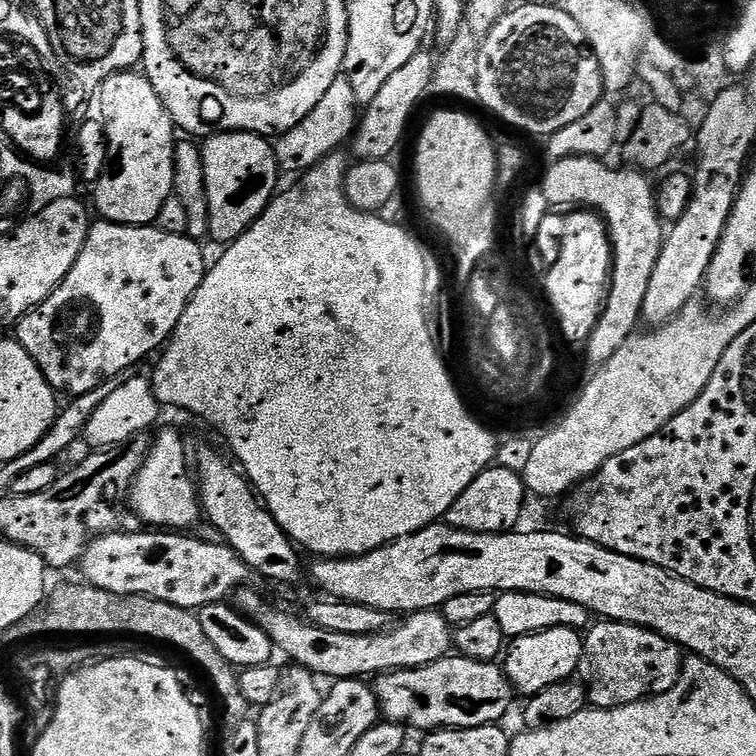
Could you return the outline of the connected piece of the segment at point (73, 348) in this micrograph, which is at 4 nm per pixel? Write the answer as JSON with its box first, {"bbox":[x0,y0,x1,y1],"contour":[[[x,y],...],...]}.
{"bbox":[14,223,206,398],"contour":[[[99,223],[89,227],[86,242],[63,282],[14,328],[15,339],[30,354],[49,386],[60,394],[69,392],[72,398],[94,390],[112,376],[127,373],[132,370],[127,368],[152,351],[163,349],[206,271],[199,246],[188,236],[159,232],[156,226]]]}

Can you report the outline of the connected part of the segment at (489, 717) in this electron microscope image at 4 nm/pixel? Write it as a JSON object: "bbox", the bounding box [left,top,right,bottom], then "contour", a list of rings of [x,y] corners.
{"bbox":[374,654,514,734],"contour":[[[449,654],[421,668],[381,675],[375,681],[374,691],[383,719],[409,729],[421,728],[424,734],[442,728],[473,728],[503,721],[512,704],[514,689],[503,667],[488,663],[462,654]]]}

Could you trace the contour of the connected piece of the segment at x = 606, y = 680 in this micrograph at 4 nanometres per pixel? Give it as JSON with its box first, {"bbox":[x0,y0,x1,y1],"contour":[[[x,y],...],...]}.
{"bbox":[579,620,682,709],"contour":[[[614,620],[596,622],[587,629],[583,637],[584,654],[580,657],[579,675],[586,681],[588,698],[597,709],[621,708],[639,700],[649,699],[653,694],[663,694],[676,686],[682,671],[681,649],[672,641],[651,632],[648,628],[639,628],[633,624],[617,624]]]}

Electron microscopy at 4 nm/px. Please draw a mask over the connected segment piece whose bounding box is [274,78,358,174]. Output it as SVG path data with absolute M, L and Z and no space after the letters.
M337 78L332 81L332 85L318 98L318 106L298 122L290 131L283 133L275 141L274 151L276 153L276 163L281 169L288 172L303 173L314 165L319 164L337 151L340 143L347 141L353 135L358 124L358 101L351 84L347 79Z

